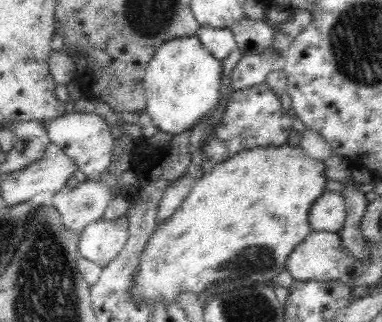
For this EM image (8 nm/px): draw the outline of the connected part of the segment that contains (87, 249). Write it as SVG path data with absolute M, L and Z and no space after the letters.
M127 213L109 220L101 218L83 228L79 235L79 256L104 267L116 258L129 237Z

